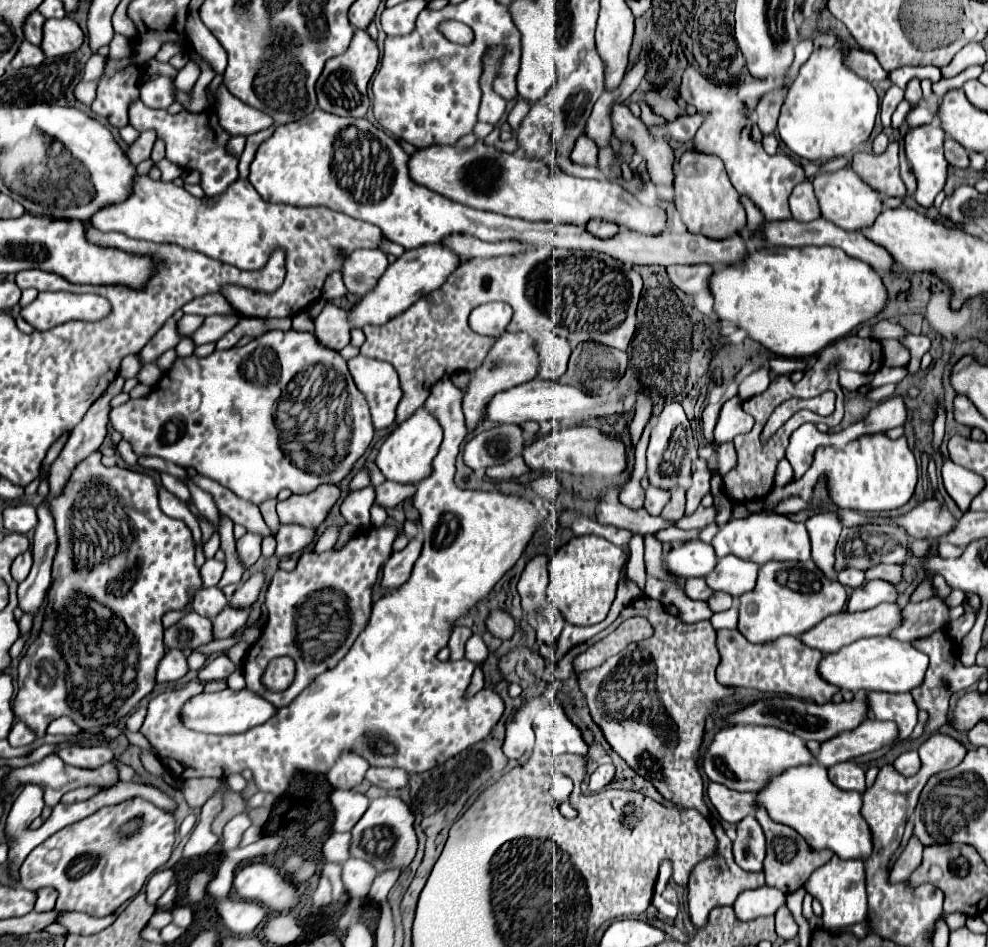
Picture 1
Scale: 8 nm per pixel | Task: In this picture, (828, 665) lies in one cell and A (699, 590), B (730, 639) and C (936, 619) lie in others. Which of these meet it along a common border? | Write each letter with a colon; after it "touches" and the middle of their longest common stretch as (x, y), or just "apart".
A: apart
B: touches (823, 676)
C: touches (901, 639)

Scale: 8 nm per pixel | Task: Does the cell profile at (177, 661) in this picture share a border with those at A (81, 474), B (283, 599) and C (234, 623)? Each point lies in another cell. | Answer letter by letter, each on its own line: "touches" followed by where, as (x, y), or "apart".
A: touches (157, 666)
B: apart
C: apart

